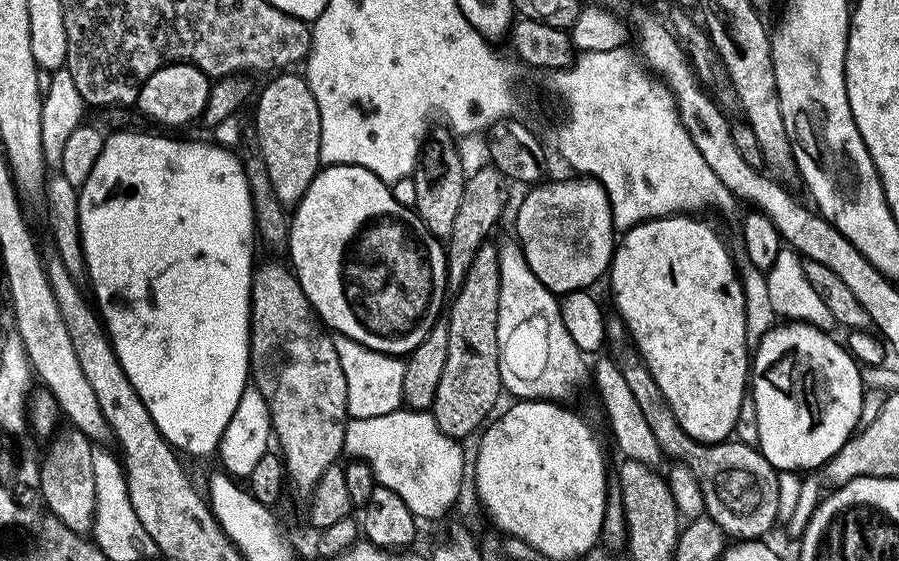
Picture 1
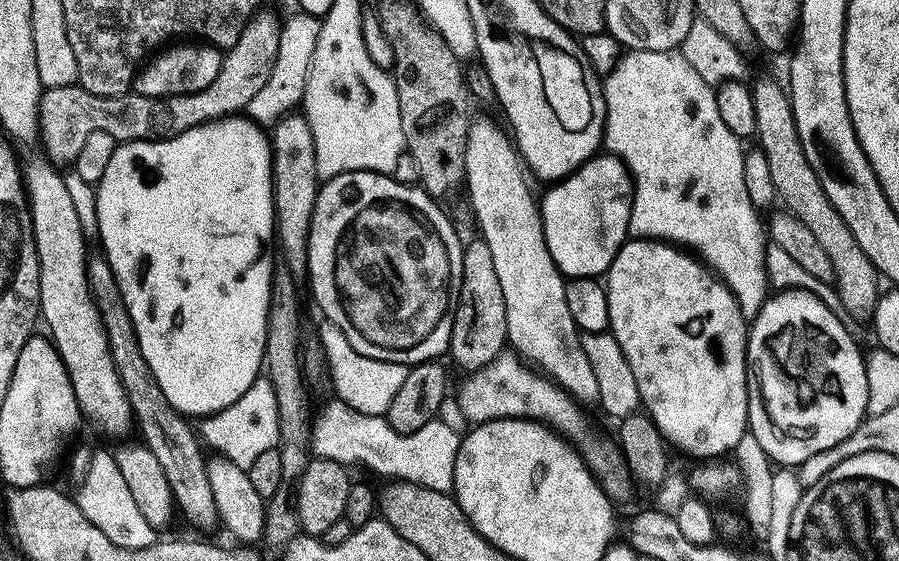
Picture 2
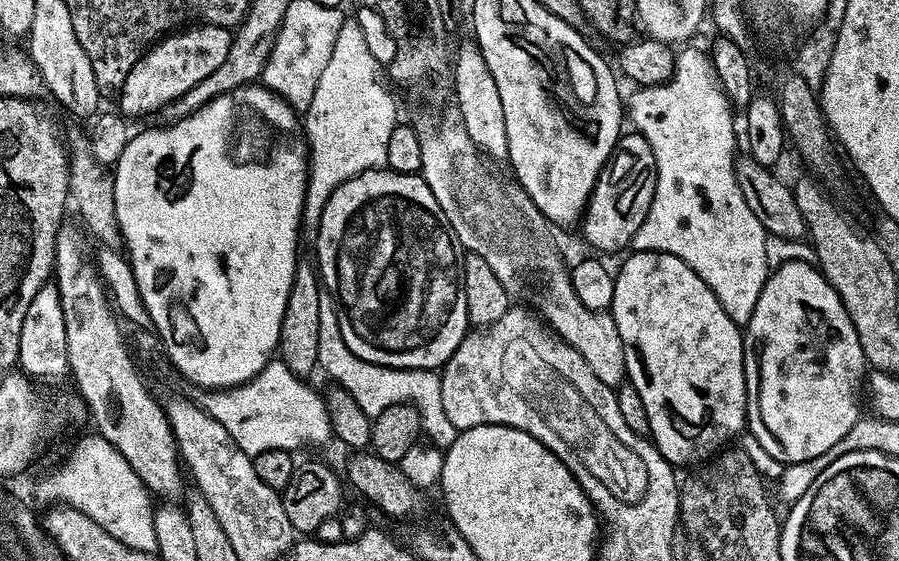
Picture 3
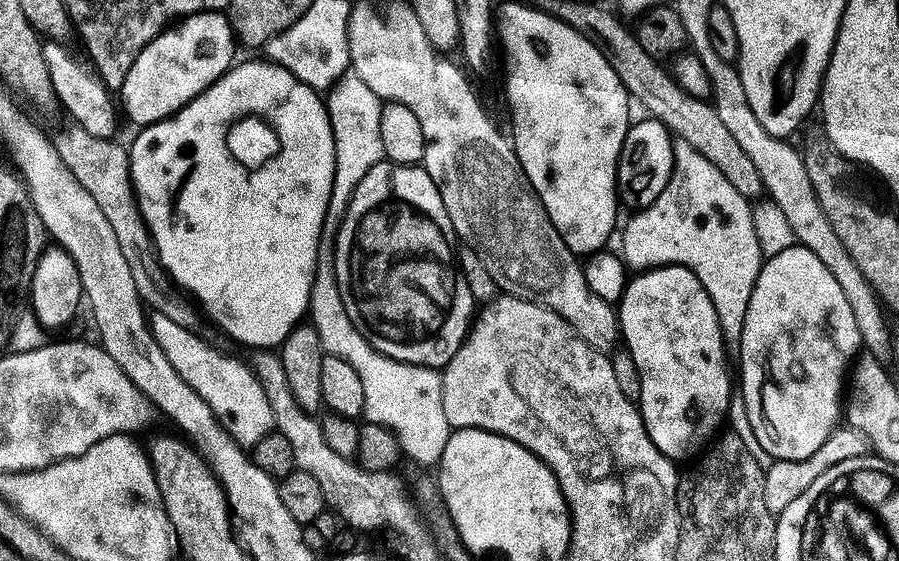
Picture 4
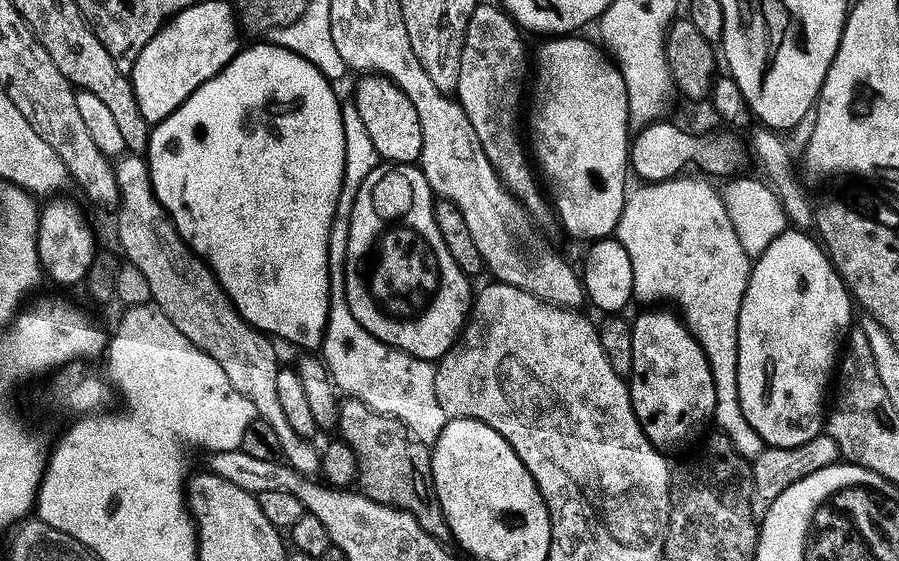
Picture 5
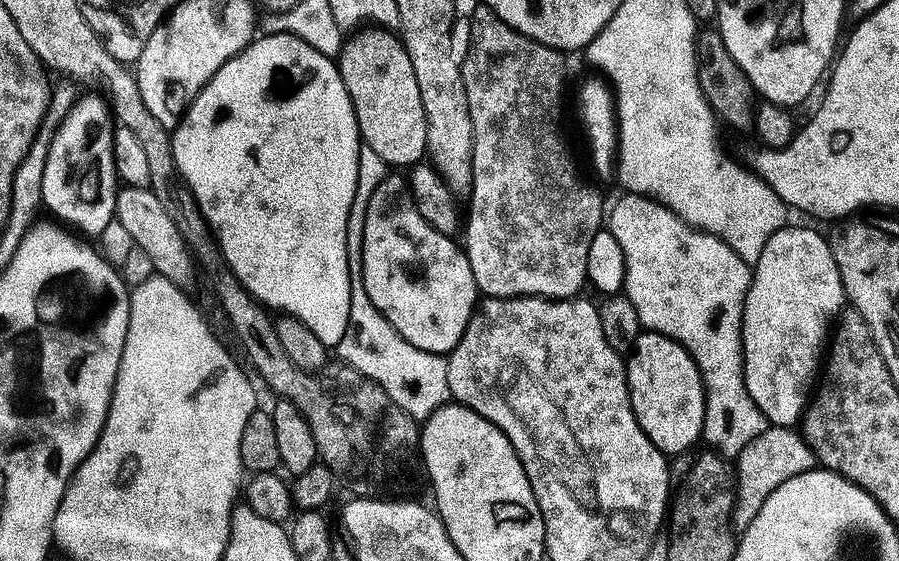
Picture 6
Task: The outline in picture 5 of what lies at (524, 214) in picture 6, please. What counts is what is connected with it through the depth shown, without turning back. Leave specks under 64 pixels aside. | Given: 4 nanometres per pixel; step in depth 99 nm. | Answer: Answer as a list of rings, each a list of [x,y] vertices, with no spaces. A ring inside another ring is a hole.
[[[477,3],[468,23],[468,37],[464,39],[455,95],[462,110],[466,110],[466,118],[470,118],[470,126],[474,126],[474,134],[478,134],[478,142],[482,142],[482,150],[486,150],[486,158],[490,158],[501,183],[530,213],[538,214],[544,208],[544,200],[546,204],[546,196],[534,171],[525,133],[524,136],[520,133],[524,87],[530,84],[530,52],[528,56],[523,38],[516,21],[503,7]]]

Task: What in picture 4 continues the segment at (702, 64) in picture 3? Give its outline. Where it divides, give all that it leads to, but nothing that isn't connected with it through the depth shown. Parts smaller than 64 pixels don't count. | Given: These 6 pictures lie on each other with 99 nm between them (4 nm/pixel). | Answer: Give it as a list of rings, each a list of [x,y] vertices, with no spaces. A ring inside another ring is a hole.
[[[685,147],[677,151],[672,180],[662,196],[644,211],[637,211],[632,218],[624,232],[622,259],[625,265],[636,274],[649,272],[652,268],[669,268],[675,264],[679,268],[689,268],[710,294],[714,310],[718,310],[718,322],[724,331],[725,344],[739,346],[746,330],[746,310],[750,310],[754,286],[760,277],[760,269],[766,263],[754,226],[754,208],[748,199],[738,194],[730,182],[726,182],[718,166],[706,162],[698,150]]]

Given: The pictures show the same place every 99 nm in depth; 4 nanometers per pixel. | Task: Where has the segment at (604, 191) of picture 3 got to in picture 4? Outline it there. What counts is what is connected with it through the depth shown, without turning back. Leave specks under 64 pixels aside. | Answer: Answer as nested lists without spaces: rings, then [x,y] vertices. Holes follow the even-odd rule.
[[[651,118],[637,121],[628,131],[620,155],[617,195],[621,205],[632,212],[644,211],[662,196],[676,168],[677,147],[673,134],[664,124]]]

